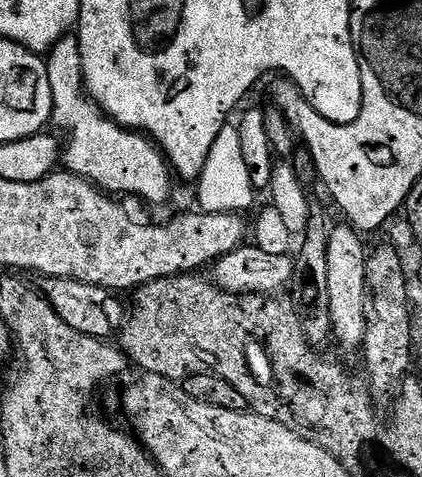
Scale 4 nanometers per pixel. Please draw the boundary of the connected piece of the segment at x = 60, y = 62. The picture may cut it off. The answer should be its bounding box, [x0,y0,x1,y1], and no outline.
[46,34,173,203]

